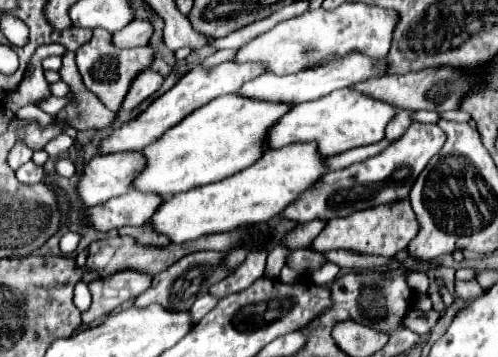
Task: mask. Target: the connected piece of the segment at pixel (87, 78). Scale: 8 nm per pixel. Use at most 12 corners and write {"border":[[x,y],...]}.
{"border":[[93,30],[75,53],[83,84],[113,112],[153,48]]}

